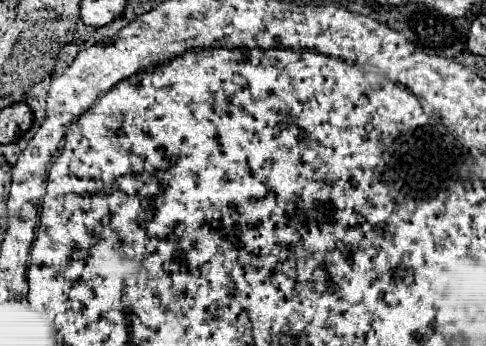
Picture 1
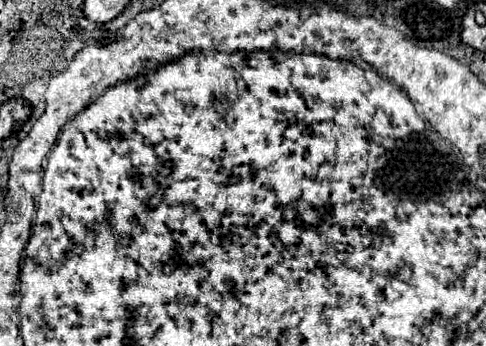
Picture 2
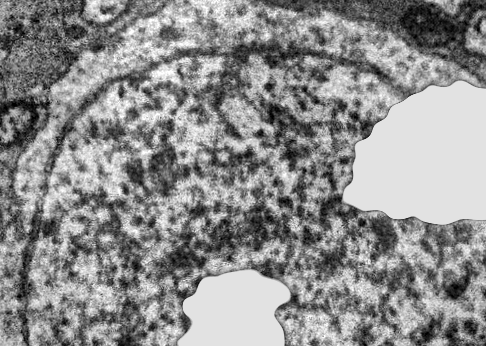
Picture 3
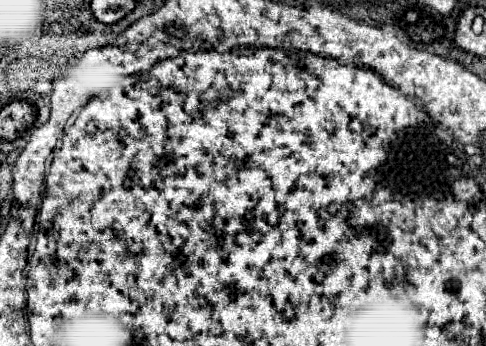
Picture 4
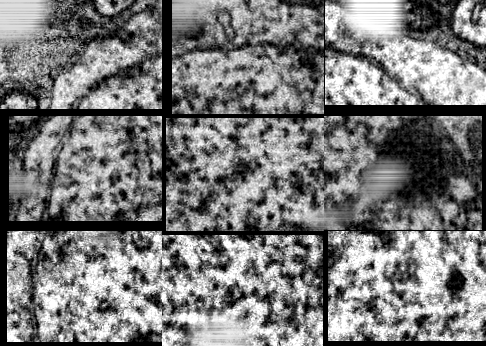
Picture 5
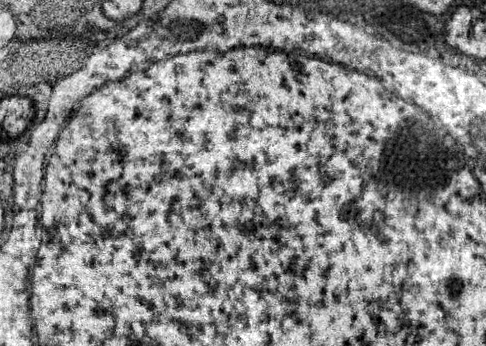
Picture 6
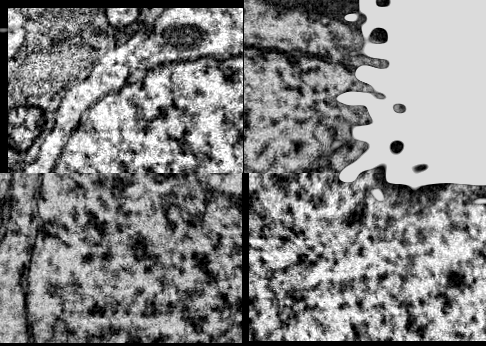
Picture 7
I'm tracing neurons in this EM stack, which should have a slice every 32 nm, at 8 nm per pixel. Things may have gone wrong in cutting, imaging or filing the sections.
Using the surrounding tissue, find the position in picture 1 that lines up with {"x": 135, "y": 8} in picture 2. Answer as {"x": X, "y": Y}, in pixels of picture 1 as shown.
{"x": 135, "y": 10}

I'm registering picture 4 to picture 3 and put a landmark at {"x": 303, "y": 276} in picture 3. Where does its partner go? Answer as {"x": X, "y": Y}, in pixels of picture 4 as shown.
{"x": 297, "y": 279}

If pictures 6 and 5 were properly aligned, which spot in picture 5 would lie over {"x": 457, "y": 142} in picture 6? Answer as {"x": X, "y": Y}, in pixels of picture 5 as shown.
{"x": 452, "y": 146}

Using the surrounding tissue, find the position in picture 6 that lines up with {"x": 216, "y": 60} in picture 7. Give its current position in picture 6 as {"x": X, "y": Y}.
{"x": 219, "y": 52}

